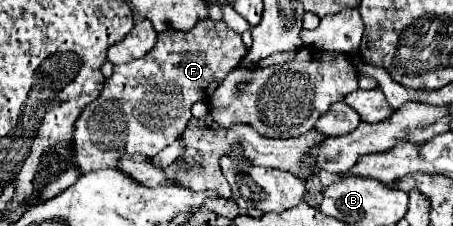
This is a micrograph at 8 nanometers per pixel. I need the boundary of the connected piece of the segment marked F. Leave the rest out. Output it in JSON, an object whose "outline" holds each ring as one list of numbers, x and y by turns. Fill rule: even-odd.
{"outline":[[201,20,191,32,165,30,157,34,153,52,147,56,113,66,113,76,105,80,105,86,95,102,91,102,75,122,73,136,73,160,81,174,95,172,101,168,113,168,119,162,121,154,141,154,147,158,157,156,165,146,175,142,191,118,191,106,201,100,209,100,211,92,221,84,221,80,239,64,247,54,247,48,241,36,231,30,225,22]]}

